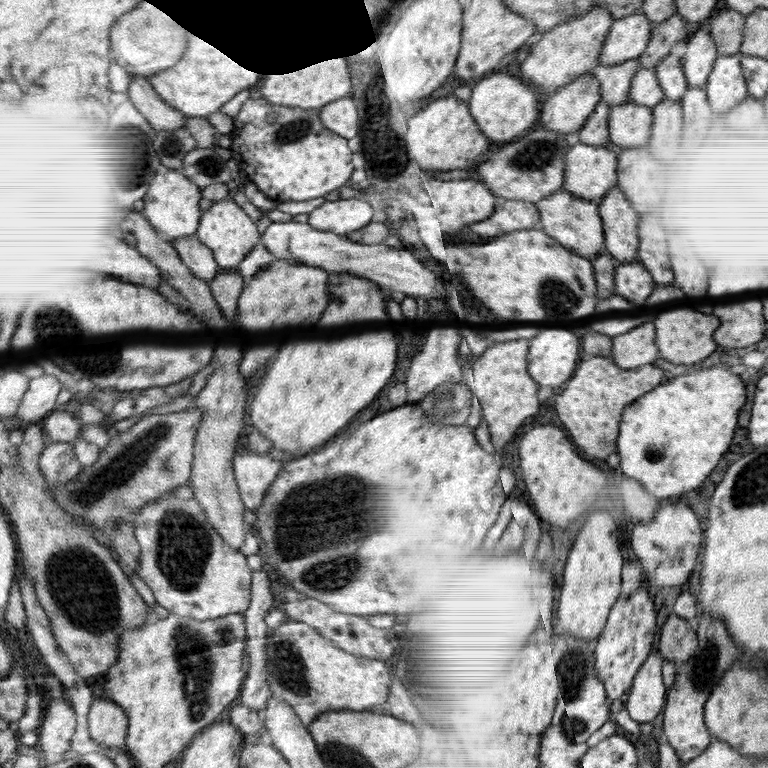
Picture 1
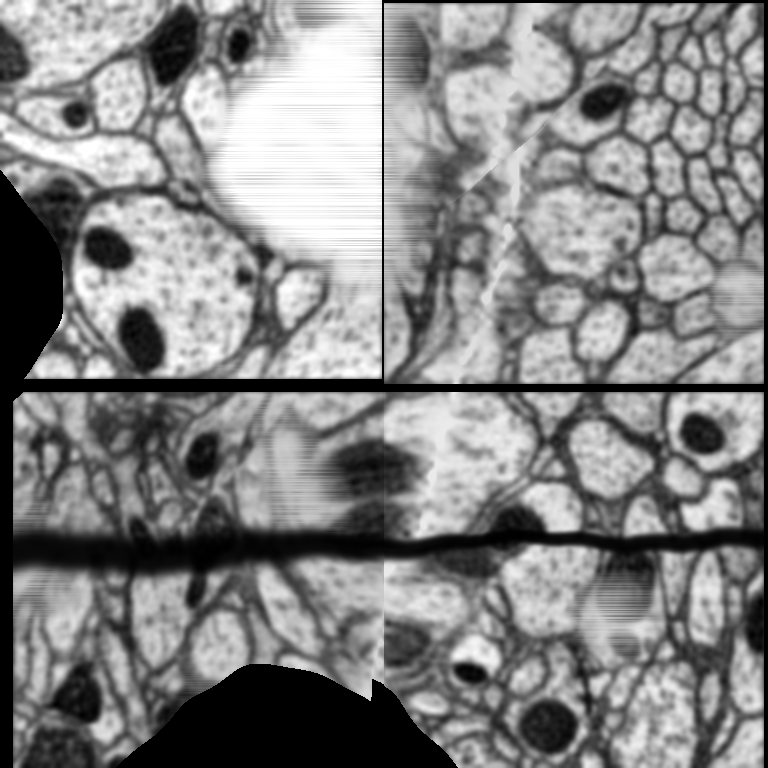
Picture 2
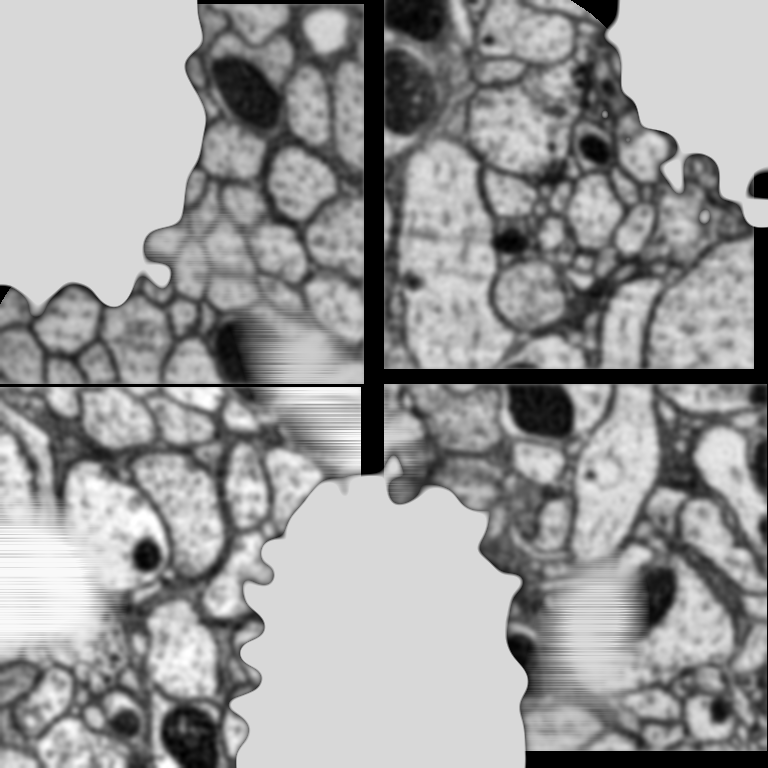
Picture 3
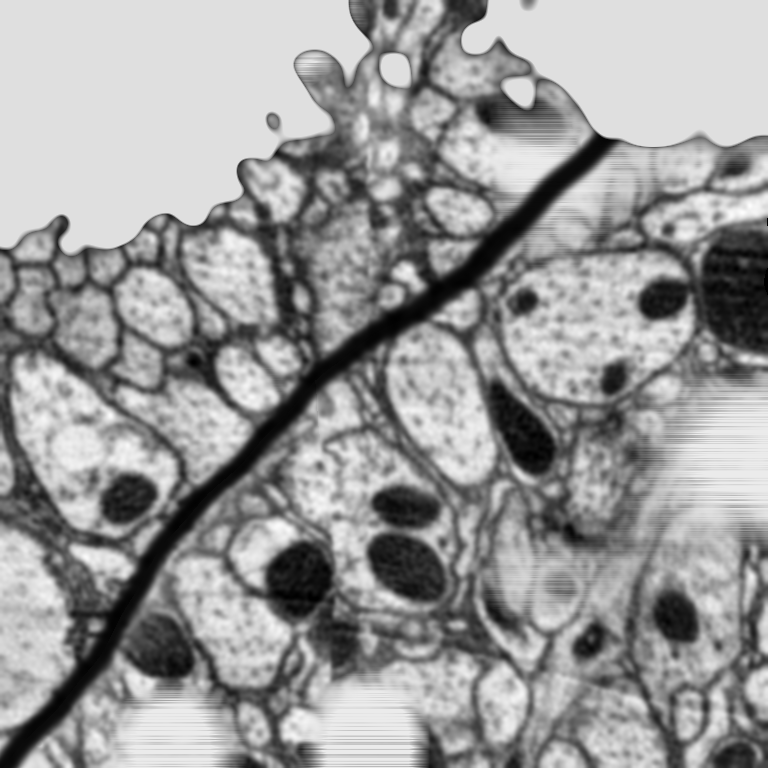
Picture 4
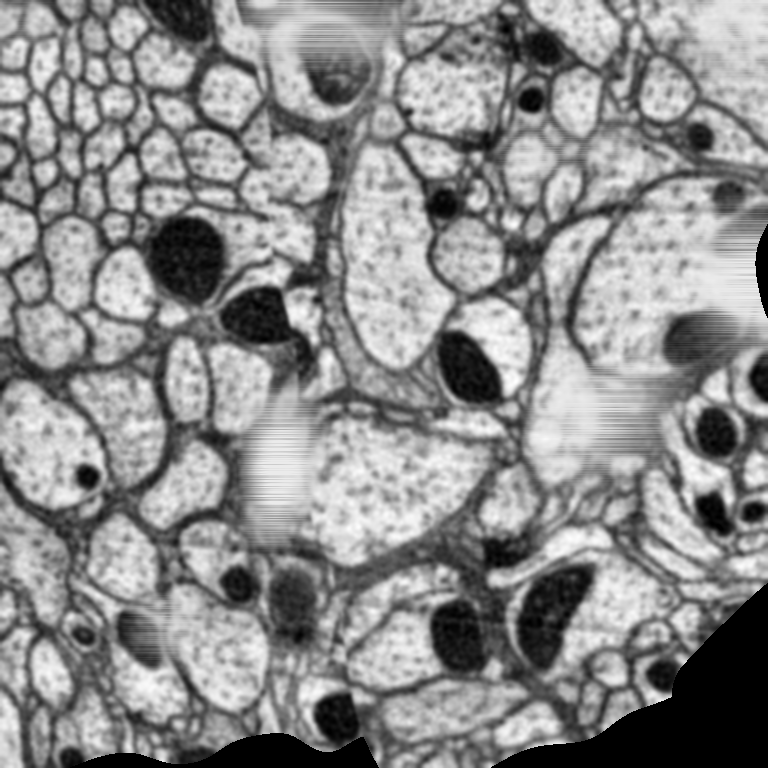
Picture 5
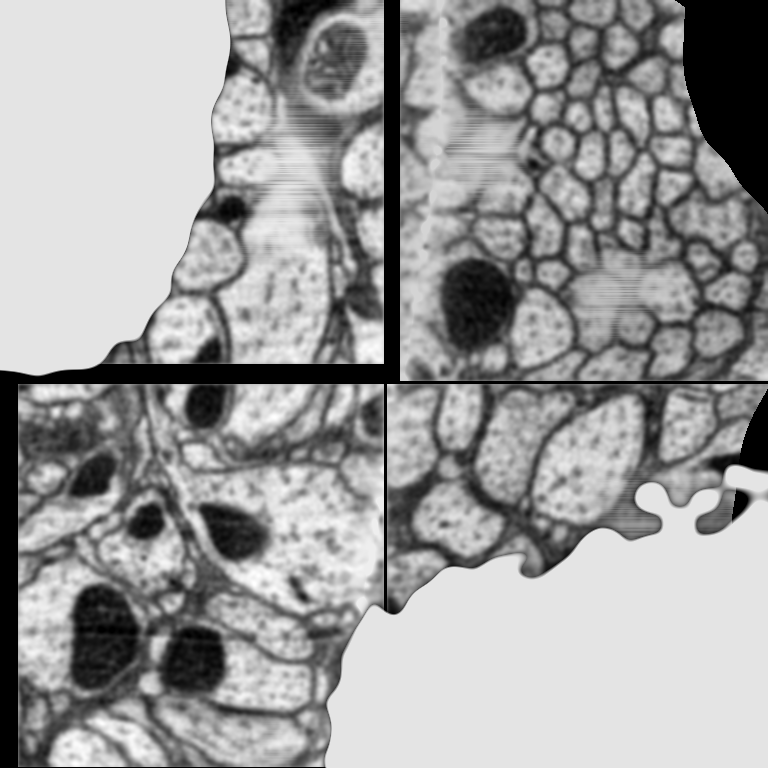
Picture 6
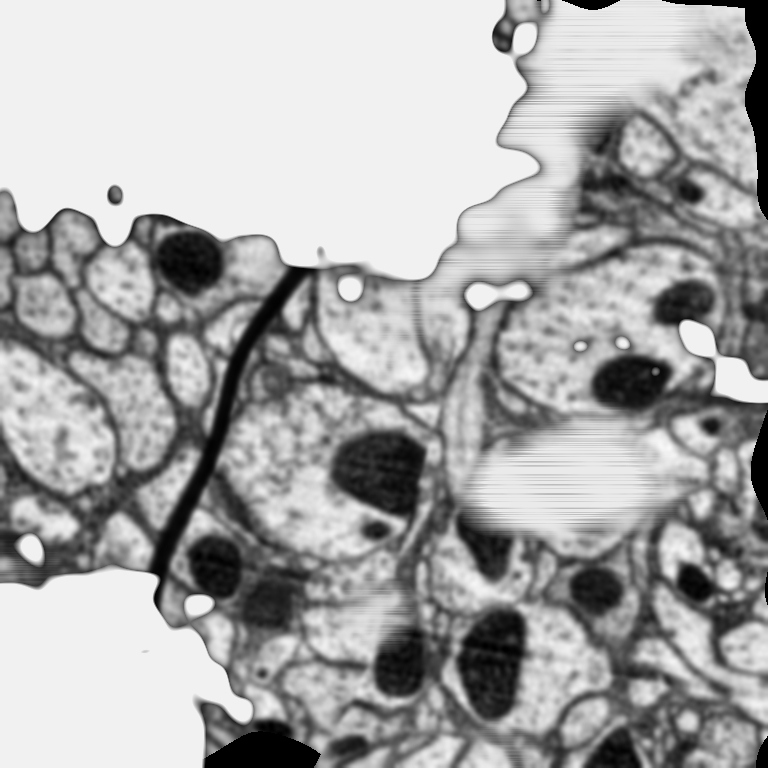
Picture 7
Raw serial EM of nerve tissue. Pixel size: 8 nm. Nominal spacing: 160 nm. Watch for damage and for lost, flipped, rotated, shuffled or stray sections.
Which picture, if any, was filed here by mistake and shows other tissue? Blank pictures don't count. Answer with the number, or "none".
none

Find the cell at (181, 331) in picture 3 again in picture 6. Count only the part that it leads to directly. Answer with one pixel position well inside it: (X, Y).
(551, 274)

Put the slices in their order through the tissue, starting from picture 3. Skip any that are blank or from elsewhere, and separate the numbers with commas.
3, 5, 6, 7, 1, 2, 4

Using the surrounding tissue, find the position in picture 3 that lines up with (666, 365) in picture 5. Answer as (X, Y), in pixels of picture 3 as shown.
(731, 412)

